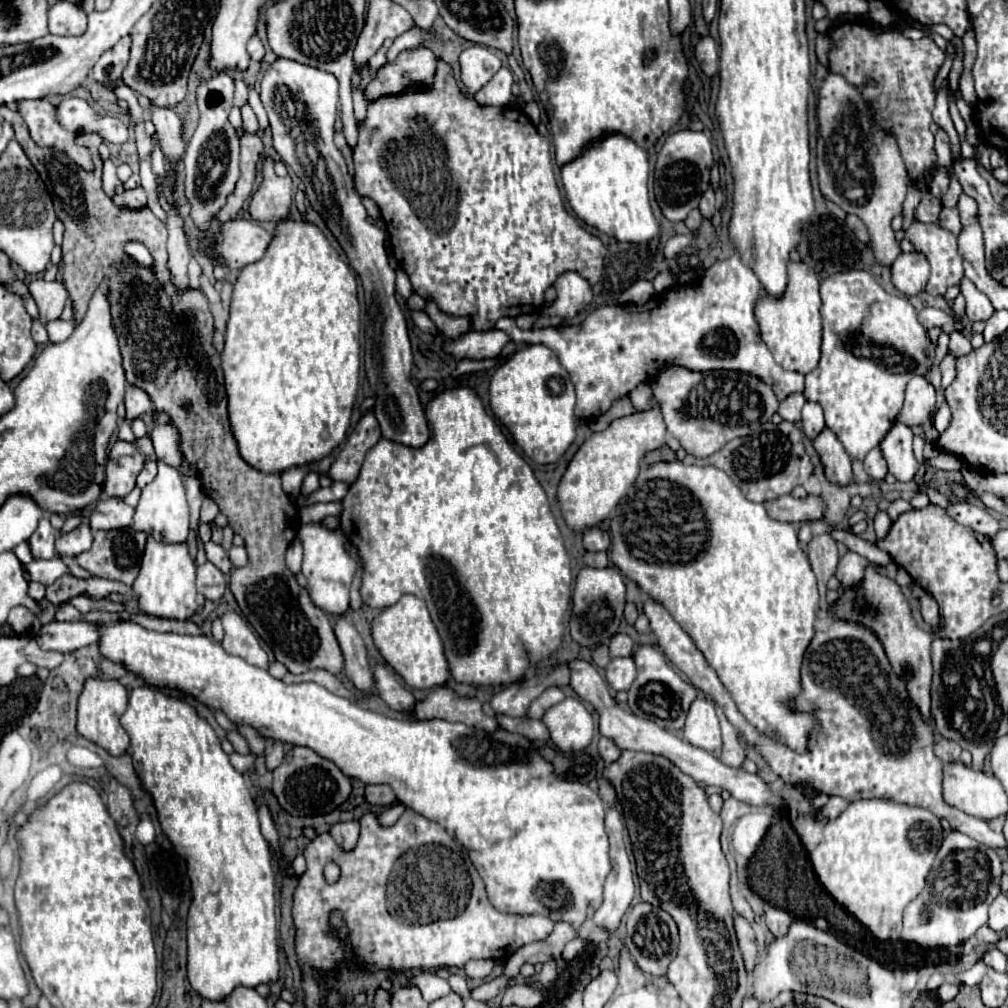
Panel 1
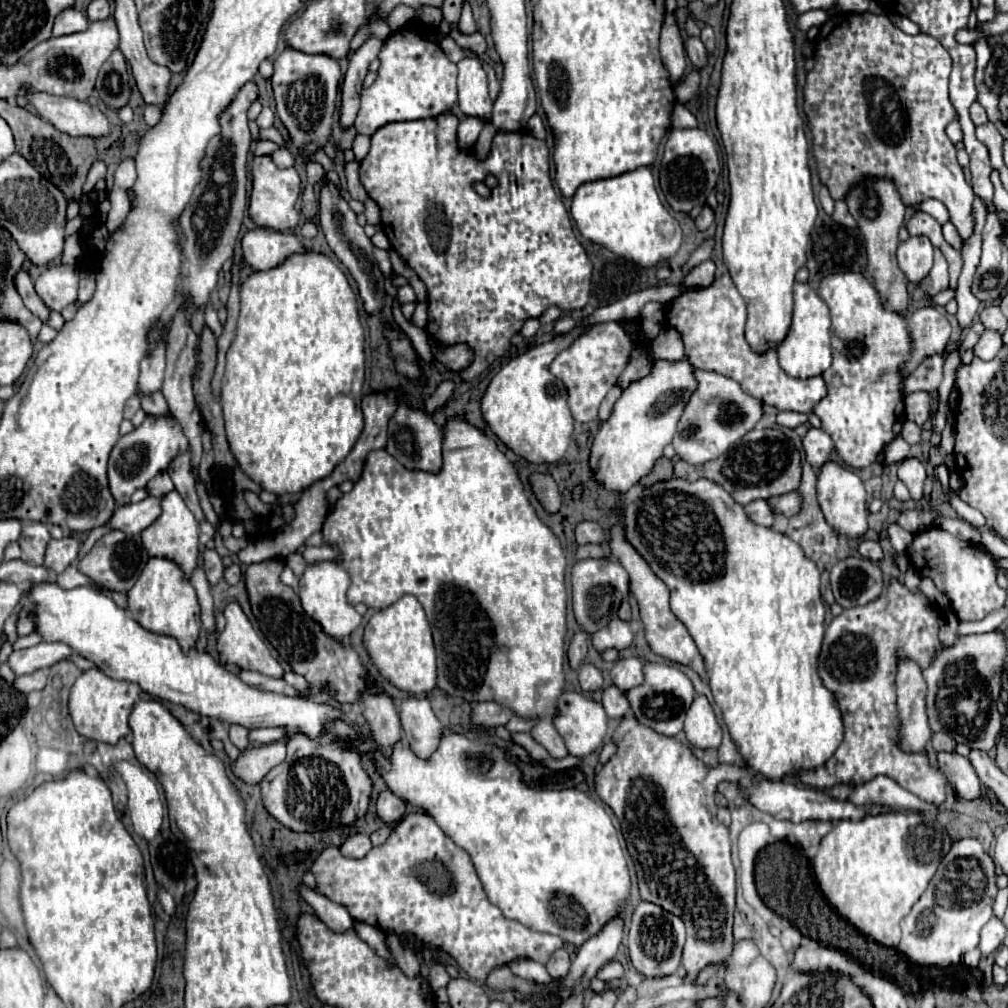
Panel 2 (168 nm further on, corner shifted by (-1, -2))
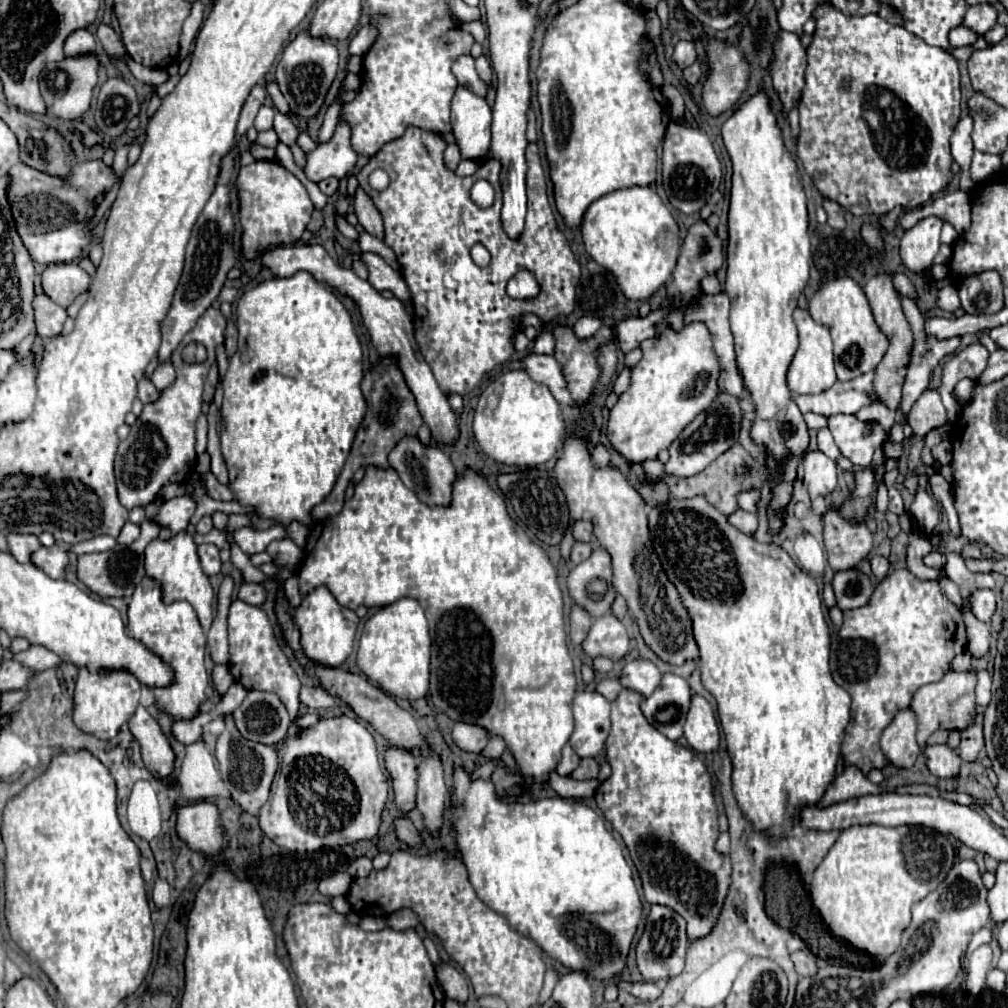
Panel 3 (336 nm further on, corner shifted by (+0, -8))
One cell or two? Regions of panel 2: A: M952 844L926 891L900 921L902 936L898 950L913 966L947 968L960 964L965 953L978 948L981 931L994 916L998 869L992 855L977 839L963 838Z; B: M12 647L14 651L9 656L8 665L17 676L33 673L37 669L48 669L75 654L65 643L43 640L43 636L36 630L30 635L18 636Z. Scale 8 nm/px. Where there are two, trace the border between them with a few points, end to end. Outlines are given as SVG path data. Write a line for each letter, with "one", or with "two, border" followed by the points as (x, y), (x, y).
A: one
B: two, border (44, 640), (32, 646), (14, 650)

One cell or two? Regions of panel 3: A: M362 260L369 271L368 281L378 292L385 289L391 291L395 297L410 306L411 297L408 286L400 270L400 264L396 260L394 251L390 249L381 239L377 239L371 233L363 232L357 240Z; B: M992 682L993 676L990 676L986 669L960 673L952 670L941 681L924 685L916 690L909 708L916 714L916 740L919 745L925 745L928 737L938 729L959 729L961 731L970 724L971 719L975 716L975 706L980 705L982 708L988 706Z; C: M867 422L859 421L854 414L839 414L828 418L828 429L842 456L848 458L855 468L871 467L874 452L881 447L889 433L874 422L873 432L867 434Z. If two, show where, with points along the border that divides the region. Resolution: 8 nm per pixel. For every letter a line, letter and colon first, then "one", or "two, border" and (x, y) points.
A: two, border (362, 254), (367, 251), (379, 254), (393, 268), (400, 272)
B: two, border (976, 672), (974, 697), (977, 704)
C: one

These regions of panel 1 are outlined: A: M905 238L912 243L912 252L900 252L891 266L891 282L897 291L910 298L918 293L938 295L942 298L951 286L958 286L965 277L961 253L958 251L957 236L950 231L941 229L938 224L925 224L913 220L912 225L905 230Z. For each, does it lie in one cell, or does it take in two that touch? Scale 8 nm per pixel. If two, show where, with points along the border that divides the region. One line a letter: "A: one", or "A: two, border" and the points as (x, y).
A: two, border (914, 250), (921, 252), (929, 263), (930, 272), (924, 293)

